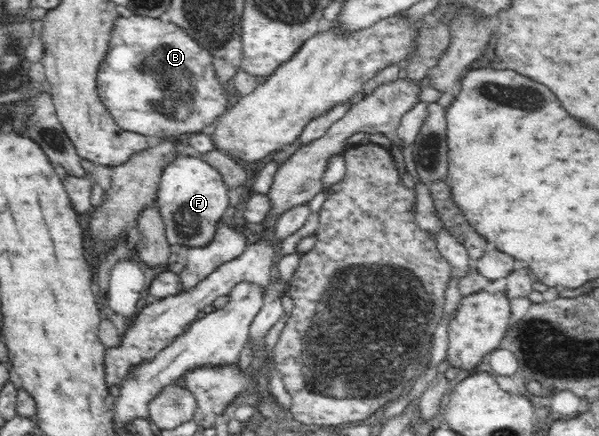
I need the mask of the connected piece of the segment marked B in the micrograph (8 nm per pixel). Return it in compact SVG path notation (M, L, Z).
M147 16L120 17L115 22L111 31L111 39L108 42L108 52L104 62L99 67L96 81L103 106L106 106L116 124L126 132L137 133L143 136L155 136L159 139L191 132L203 132L209 126L214 126L217 119L227 111L227 98L229 95L225 94L224 90L218 85L218 79L214 73L214 68L212 68L211 53L201 48L183 29L179 29L179 26L173 25L171 22L162 22L157 18L148 18Z

